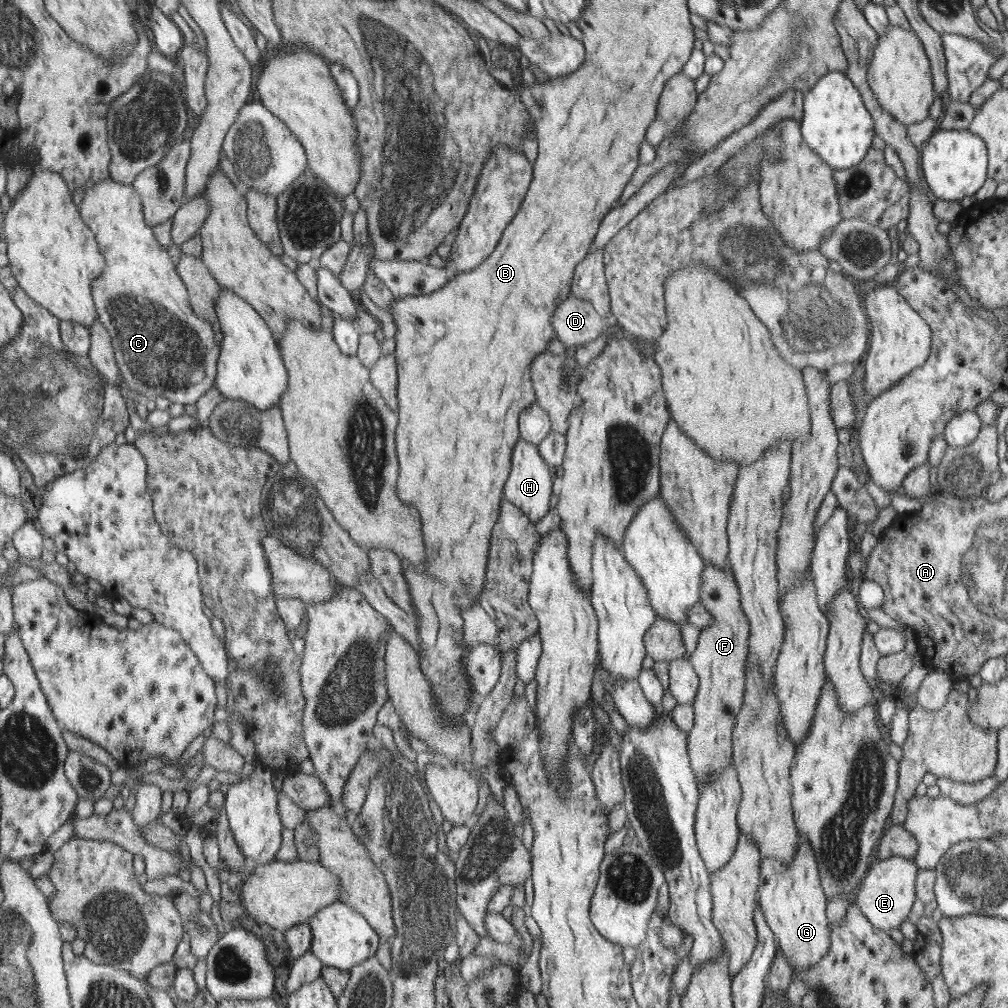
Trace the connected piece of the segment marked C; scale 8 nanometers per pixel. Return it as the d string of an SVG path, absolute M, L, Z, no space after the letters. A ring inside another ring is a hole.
M111 177L92 186L84 194L80 208L83 221L94 231L99 250L105 256L102 274L92 282L92 299L99 321L107 327L125 384L144 399L162 396L170 403L195 404L204 392L214 388L220 346L214 342L212 324L192 310L187 286L176 272L168 248L158 242L153 227L144 218L142 199L133 185L120 184Z

